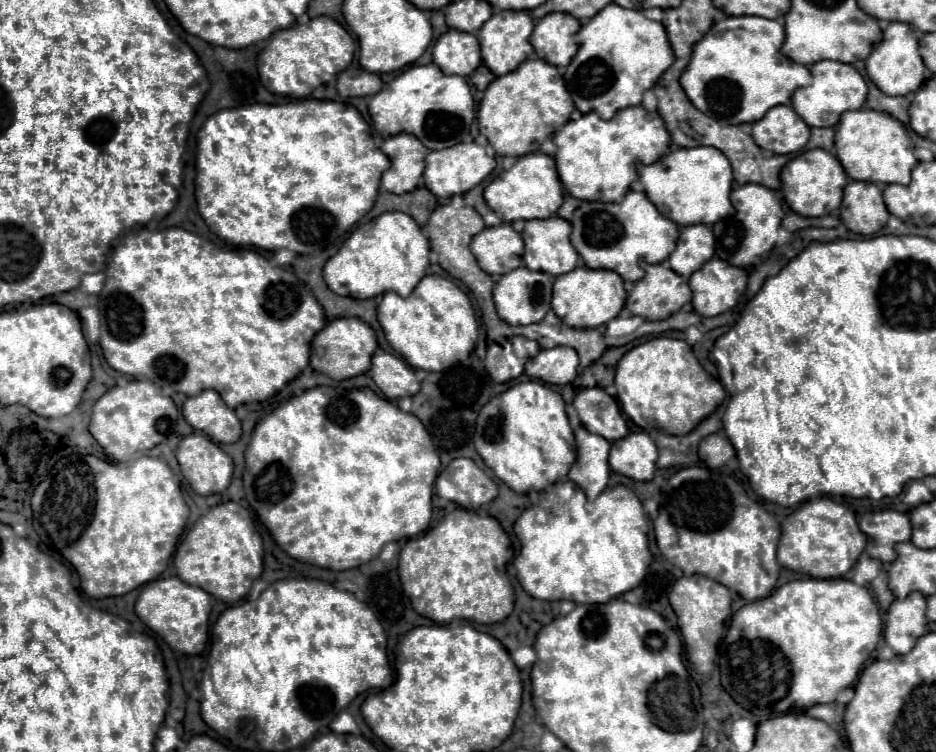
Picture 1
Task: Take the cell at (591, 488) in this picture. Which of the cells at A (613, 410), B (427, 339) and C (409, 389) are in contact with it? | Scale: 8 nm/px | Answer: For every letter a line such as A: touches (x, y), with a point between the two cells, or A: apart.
A: touches (595, 433)
B: apart
C: apart

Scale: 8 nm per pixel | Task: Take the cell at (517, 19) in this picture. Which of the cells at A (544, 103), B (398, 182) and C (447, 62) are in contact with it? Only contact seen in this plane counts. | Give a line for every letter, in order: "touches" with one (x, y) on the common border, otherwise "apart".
A: touches (515, 68)
B: apart
C: touches (480, 47)

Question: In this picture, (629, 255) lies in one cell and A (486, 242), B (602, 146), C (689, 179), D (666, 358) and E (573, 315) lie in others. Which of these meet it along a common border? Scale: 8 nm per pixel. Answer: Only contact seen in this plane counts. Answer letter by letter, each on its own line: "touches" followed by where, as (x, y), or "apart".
A: apart
B: touches (606, 201)
C: touches (658, 209)
D: apart
E: touches (604, 269)

